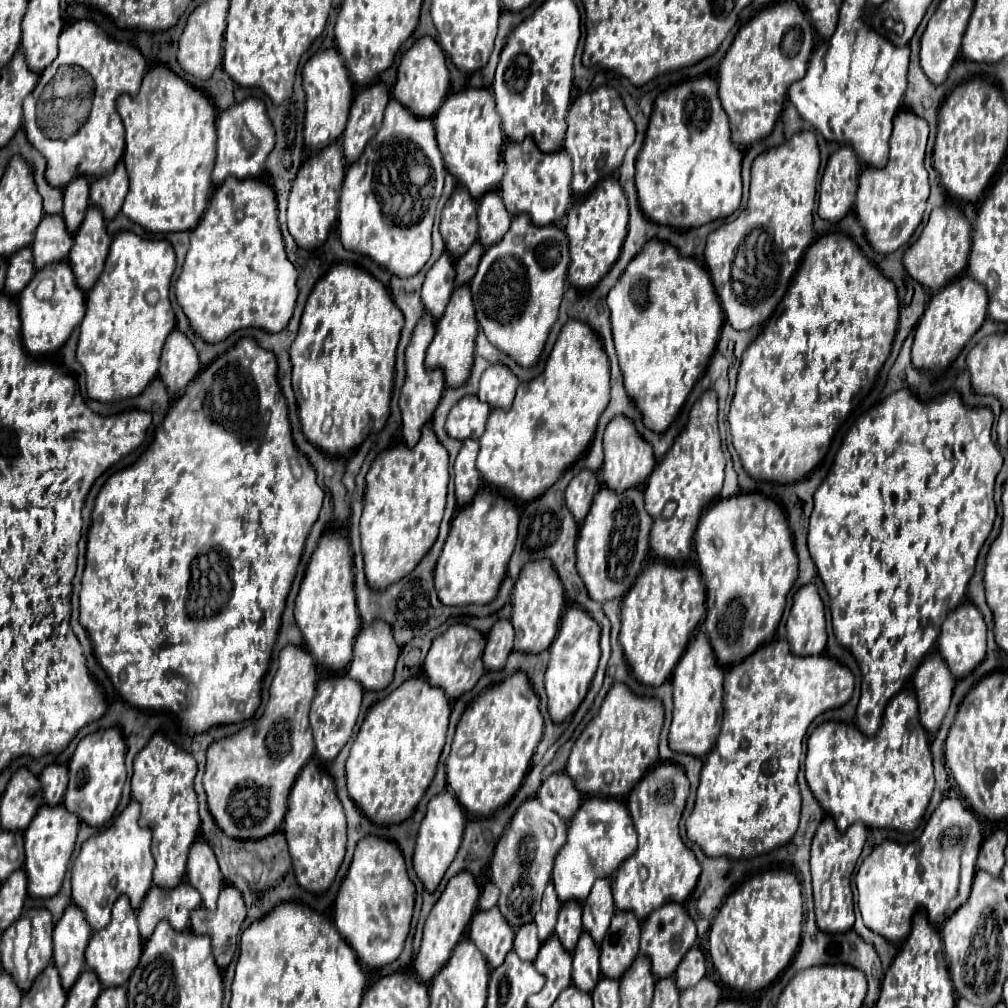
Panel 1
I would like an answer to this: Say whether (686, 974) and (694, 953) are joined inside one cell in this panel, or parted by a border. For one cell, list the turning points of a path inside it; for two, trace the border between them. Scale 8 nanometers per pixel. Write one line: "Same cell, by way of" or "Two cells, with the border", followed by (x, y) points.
Same cell, by way of (692, 966)

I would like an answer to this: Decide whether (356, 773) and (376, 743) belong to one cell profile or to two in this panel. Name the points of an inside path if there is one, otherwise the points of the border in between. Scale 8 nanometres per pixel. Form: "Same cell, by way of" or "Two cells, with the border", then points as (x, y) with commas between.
Same cell, by way of (364, 761)

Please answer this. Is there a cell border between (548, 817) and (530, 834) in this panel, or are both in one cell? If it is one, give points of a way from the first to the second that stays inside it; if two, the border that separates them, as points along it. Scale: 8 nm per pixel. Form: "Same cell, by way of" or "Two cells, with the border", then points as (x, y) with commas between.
Same cell, by way of (535, 824)

